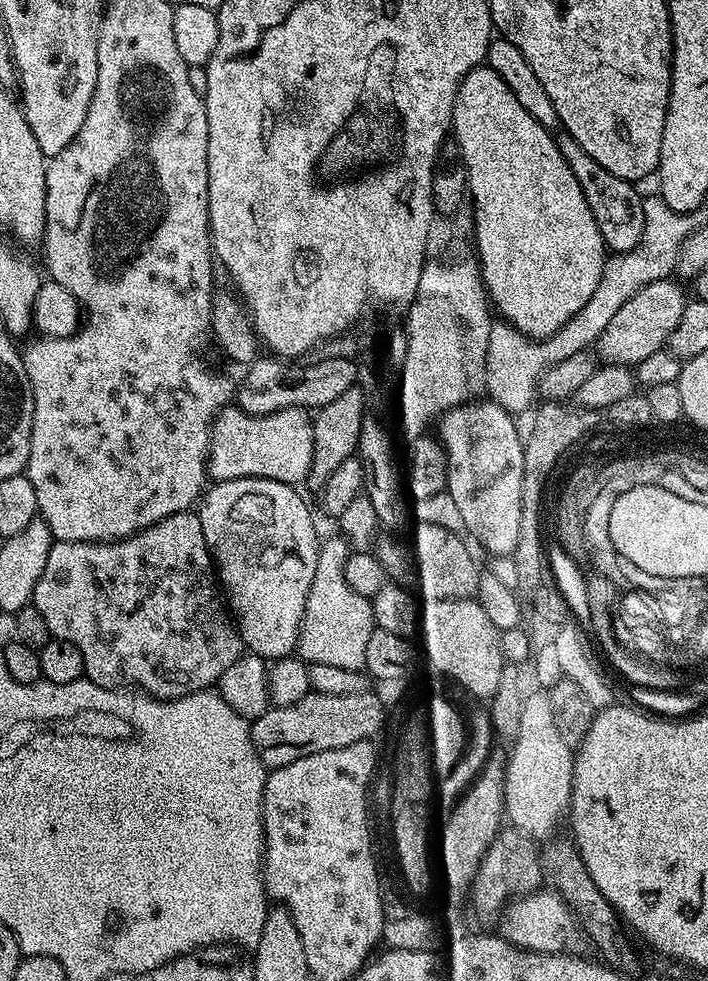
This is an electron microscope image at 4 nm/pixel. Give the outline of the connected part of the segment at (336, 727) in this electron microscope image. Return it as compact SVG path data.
M369 690L362 694L335 696L309 691L307 696L294 702L294 706L269 707L266 714L250 724L252 741L265 769L281 768L290 762L298 762L298 758L306 758L322 750L350 746L362 738L368 740L376 724L380 723L380 708L385 703L374 692Z

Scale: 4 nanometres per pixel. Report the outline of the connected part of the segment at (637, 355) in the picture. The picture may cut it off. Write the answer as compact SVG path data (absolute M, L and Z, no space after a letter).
M675 279L659 280L650 282L614 318L610 318L610 326L600 335L598 341L598 356L601 361L609 364L627 364L635 366L642 362L642 358L650 358L658 349L665 347L674 334L674 326L682 322L682 314L686 297L684 292L675 284Z

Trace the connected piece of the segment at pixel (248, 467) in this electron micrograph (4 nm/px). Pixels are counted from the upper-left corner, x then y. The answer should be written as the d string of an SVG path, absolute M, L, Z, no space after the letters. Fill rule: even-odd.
M237 406L220 409L212 424L208 475L213 481L274 479L293 486L307 481L314 458L313 417L302 408L284 408L265 416L251 416Z

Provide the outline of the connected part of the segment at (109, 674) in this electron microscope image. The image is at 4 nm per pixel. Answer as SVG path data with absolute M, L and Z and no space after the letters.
M189 510L179 512L170 518L166 518L162 522L152 524L148 528L144 528L141 532L137 532L134 536L128 536L125 540L114 540L103 544L95 544L94 542L70 542L69 540L56 540L50 550L50 558L46 558L46 570L42 570L42 578L38 578L38 586L34 586L34 594L31 603L38 610L38 614L42 614L42 618L46 618L46 626L49 633L55 639L65 640L66 642L74 642L74 646L78 646L78 650L82 650L82 662L84 663L84 674L87 679L93 680L98 686L103 688L115 688L117 690L139 690L147 695L156 697L157 700L177 700L183 696L189 696L195 692L202 692L211 689L222 678L222 674L226 674L226 670L230 670L230 666L234 666L234 662L238 662L238 658L245 651L245 645L240 639L240 632L234 623L233 617L230 615L229 605L226 603L225 597L222 595L221 585L218 583L217 567L213 561L213 556L208 552L206 538L203 537L202 522L199 515L195 511Z

